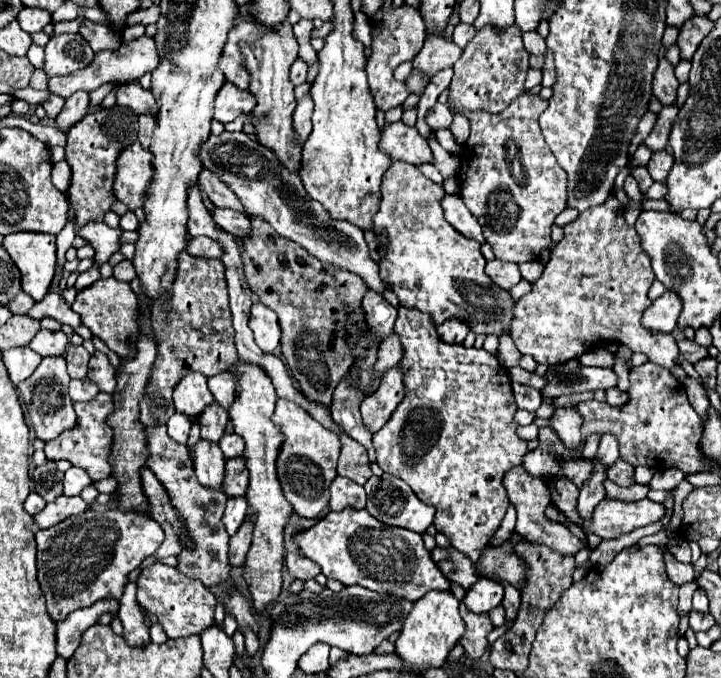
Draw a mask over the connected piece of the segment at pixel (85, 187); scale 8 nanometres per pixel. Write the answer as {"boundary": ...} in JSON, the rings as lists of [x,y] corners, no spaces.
{"boundary":[[[115,105],[111,109],[97,109],[85,115],[81,123],[73,125],[67,131],[67,163],[71,167],[71,185],[67,189],[69,199],[69,221],[75,221],[75,227],[81,229],[89,221],[103,221],[105,213],[111,211],[111,205],[117,201],[113,193],[117,159],[123,149],[137,141],[137,115],[129,107]]]}

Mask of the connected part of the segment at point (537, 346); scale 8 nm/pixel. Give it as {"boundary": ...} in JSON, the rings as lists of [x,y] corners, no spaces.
{"boundary":[[[612,195],[601,205],[583,211],[573,223],[565,227],[565,237],[553,247],[551,259],[545,265],[543,275],[533,283],[533,289],[527,295],[523,295],[515,305],[511,335],[515,347],[523,355],[531,355],[537,363],[549,365],[549,363],[559,363],[561,359],[581,357],[589,349],[613,341],[613,343],[623,343],[637,353],[645,353],[649,361],[665,369],[677,367],[679,349],[675,337],[671,333],[651,331],[641,325],[641,315],[653,303],[647,297],[647,291],[655,281],[655,275],[651,271],[649,257],[641,249],[641,239],[635,227],[629,227],[625,223],[624,210],[625,206]]]}

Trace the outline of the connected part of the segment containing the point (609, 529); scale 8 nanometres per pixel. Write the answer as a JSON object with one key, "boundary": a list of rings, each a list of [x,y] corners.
{"boundary":[[[641,499],[637,503],[601,501],[593,511],[593,527],[587,533],[597,533],[601,539],[615,539],[633,529],[661,521],[667,509],[663,503]]]}

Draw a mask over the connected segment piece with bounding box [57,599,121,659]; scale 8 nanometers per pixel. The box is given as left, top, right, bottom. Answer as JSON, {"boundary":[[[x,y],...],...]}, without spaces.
{"boundary":[[[103,599],[101,603],[93,603],[93,607],[83,607],[81,611],[69,613],[67,619],[57,623],[57,653],[69,659],[79,647],[85,629],[95,625],[101,615],[117,613],[119,605],[119,599]]]}

